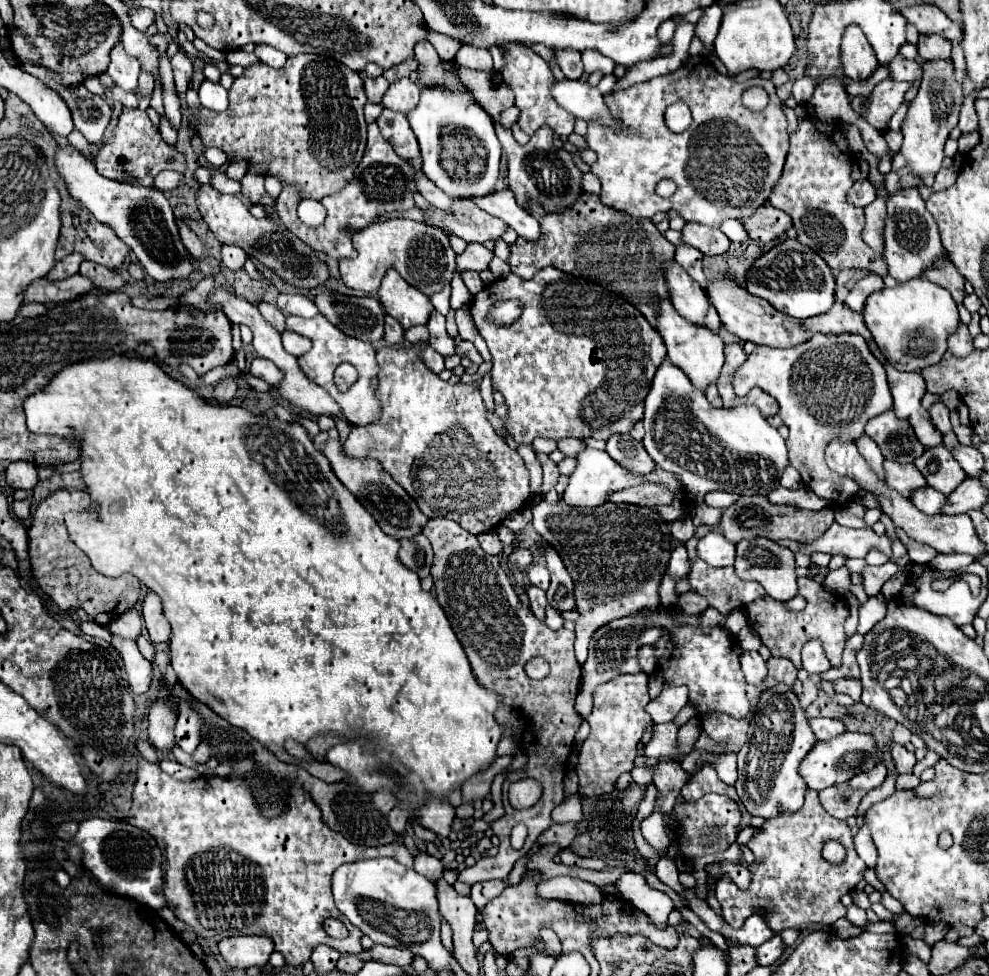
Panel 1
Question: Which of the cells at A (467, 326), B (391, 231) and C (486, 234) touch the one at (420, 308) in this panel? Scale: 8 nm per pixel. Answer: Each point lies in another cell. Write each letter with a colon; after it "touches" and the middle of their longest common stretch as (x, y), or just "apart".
A: apart
B: touches (403, 278)
C: apart

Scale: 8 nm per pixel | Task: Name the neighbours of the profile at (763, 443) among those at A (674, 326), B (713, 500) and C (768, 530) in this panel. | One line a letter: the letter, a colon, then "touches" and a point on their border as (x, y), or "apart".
A: touches (686, 373)
B: touches (720, 490)
C: touches (753, 495)

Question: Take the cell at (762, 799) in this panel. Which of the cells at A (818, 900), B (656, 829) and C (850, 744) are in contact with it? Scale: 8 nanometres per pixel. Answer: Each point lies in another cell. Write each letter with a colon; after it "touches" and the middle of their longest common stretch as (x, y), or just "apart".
A: touches (790, 810)
B: apart
C: touches (799, 765)

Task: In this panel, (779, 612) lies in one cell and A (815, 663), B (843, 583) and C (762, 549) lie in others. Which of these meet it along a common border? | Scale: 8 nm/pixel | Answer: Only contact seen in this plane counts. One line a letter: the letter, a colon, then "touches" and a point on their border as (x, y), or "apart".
A: touches (822, 651)
B: touches (831, 591)
C: touches (774, 598)

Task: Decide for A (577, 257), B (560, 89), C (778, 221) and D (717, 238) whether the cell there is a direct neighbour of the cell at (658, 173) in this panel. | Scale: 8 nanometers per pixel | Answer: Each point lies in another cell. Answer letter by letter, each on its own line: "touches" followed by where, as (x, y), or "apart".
A: touches (622, 210)
B: touches (609, 114)
C: touches (754, 210)
D: touches (703, 224)

